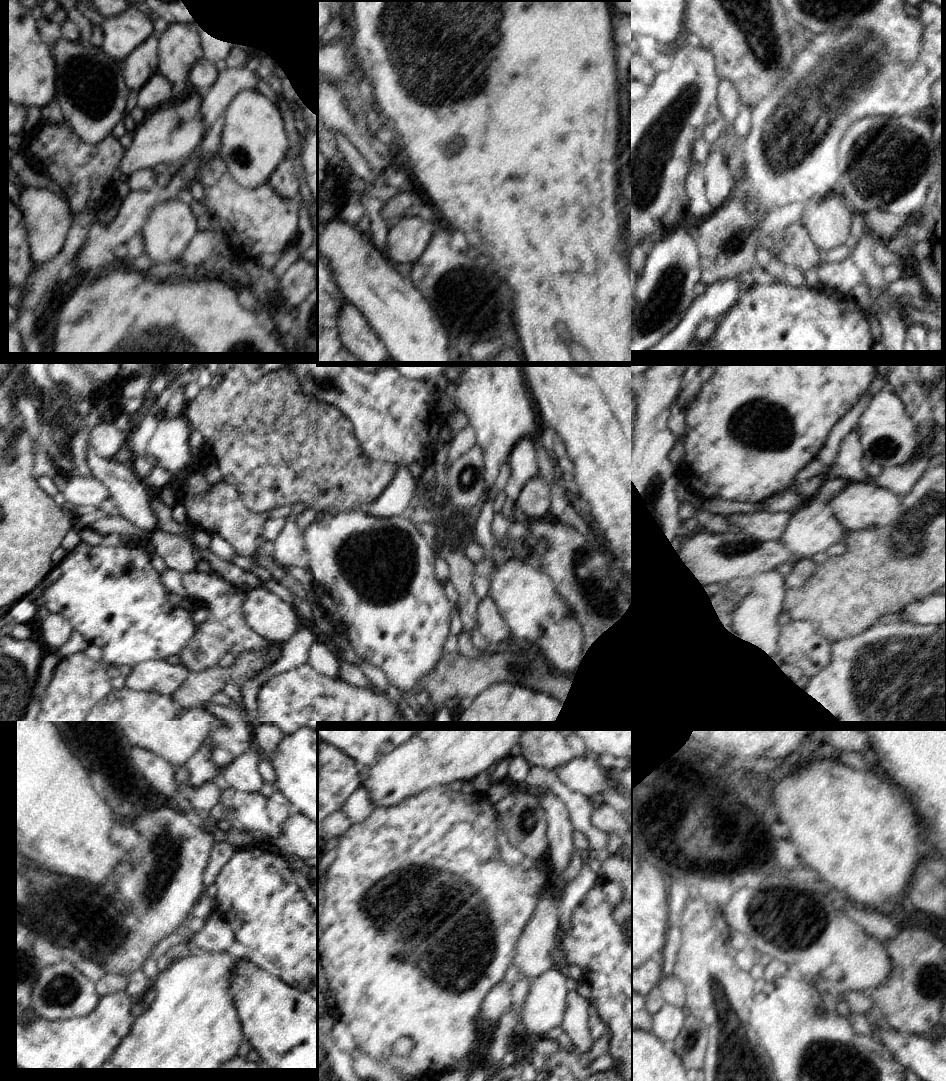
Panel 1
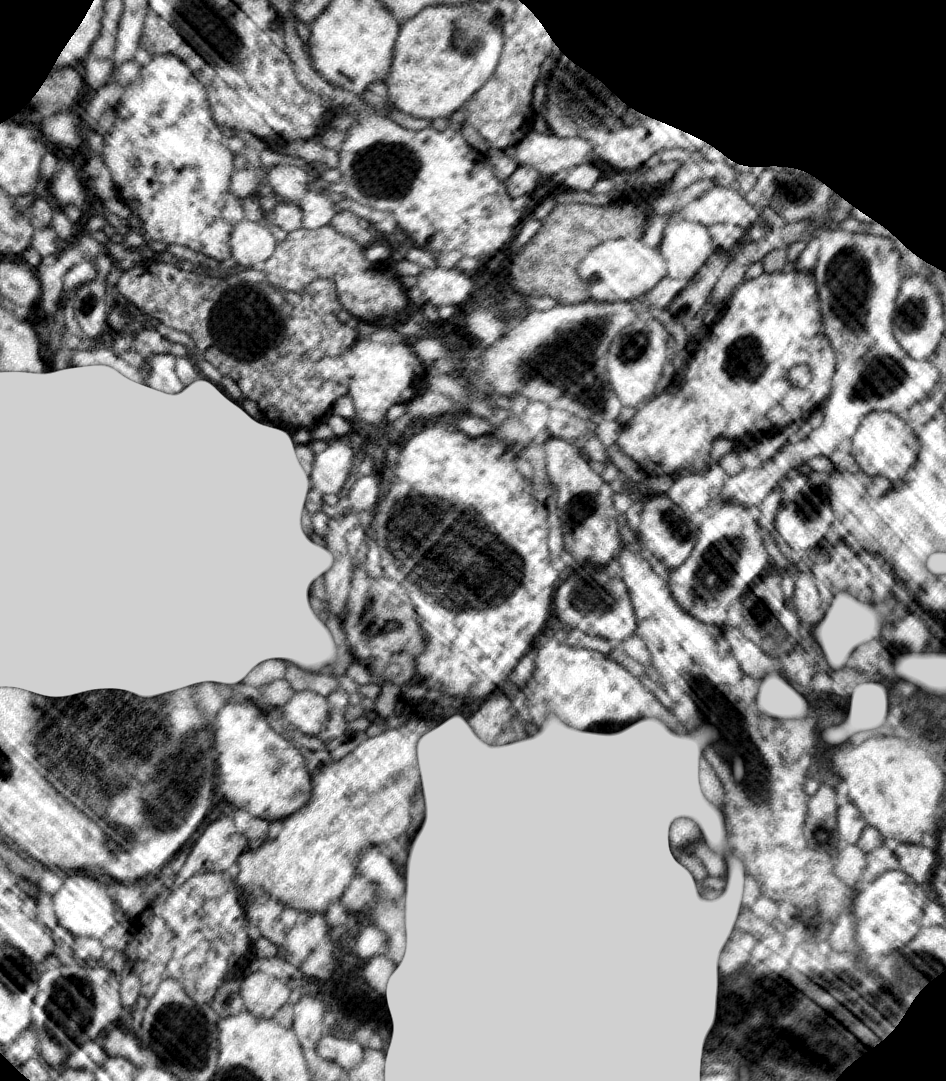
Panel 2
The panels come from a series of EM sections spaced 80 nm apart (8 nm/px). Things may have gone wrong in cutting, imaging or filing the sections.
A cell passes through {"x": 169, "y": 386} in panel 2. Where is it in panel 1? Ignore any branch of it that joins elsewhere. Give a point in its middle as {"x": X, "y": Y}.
{"x": 357, "y": 336}

